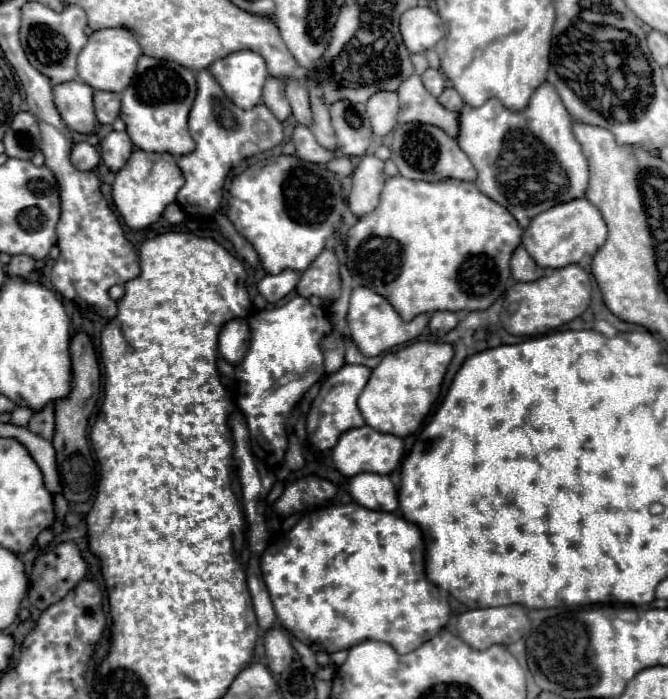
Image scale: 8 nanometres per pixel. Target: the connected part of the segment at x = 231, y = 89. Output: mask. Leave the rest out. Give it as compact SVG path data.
M251 50L233 52L213 62L209 72L225 90L227 98L243 110L249 110L261 102L261 88L269 76L265 60Z

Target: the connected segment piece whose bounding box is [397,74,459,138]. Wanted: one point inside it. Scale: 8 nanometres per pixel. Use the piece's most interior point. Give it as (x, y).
(416, 104)

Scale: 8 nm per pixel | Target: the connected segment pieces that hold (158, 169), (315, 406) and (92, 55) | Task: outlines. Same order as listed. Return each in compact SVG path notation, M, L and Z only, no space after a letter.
M133 150L125 166L115 174L111 192L113 204L131 230L143 230L155 224L163 216L163 210L171 202L175 202L175 196L181 190L183 182L185 180L181 178L181 168L171 154L149 154L143 150Z
M345 364L337 374L329 376L325 380L325 384L319 390L319 396L311 404L311 412L307 418L307 438L313 448L327 452L337 444L337 438L345 430L353 430L353 428L365 424L365 420L357 408L357 398L369 380L369 374L371 374L371 370L367 366Z
M105 28L89 36L87 46L79 52L77 74L79 78L95 90L123 92L125 86L133 80L137 58L141 56L141 46L127 28Z

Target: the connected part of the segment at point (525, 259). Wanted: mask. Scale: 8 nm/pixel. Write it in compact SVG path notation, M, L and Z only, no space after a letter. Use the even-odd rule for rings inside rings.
M519 246L511 258L511 274L517 282L535 282L545 276L545 270L537 266L533 258L529 258L525 248Z

